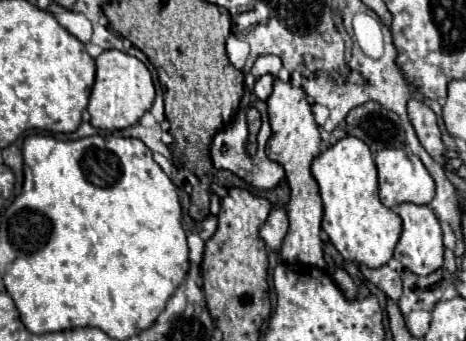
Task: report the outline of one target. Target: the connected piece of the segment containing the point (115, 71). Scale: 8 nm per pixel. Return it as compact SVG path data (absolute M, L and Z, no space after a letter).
M104 50L96 58L96 80L90 94L90 124L100 130L122 130L134 126L154 102L154 82L150 70L134 56L120 50Z

